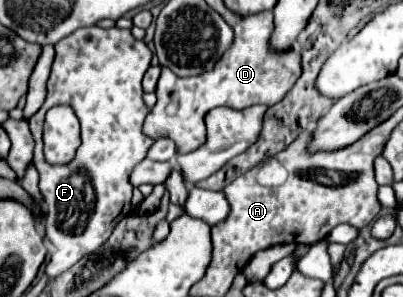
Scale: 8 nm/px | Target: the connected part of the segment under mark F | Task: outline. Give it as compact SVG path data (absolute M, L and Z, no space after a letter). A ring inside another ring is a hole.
M91 27L91 29L79 29L79 33L71 33L71 37L65 37L55 45L55 59L51 65L51 75L47 81L47 99L41 105L41 109L29 119L29 127L35 139L35 153L33 153L33 163L39 171L39 189L43 195L43 203L47 207L47 233L45 237L53 243L55 251L45 267L45 273L49 279L59 277L65 273L69 267L73 267L81 257L93 253L99 249L109 235L113 233L115 225L131 213L131 193L133 185L129 181L129 175L133 169L139 165L139 161L145 159L147 149L153 145L149 137L141 133L141 125L149 109L143 103L143 89L141 89L141 79L145 71L149 69L153 59L151 49L147 43L137 41L131 31L127 29L101 29L101 27ZM55 105L69 105L73 107L75 115L81 121L81 147L77 149L75 159L69 165L49 165L43 159L43 123L45 123L45 113L55 107Z

